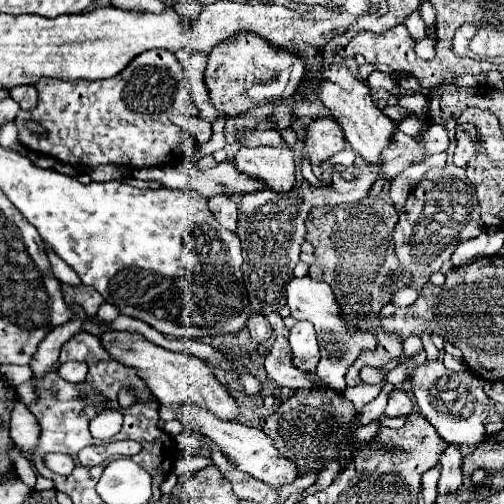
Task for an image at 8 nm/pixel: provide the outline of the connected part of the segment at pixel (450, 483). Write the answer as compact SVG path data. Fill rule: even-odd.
M449 445L441 457L441 477L439 477L439 485L437 485L437 495L453 495L459 491L459 487L463 485L463 477L461 477L461 451L455 445Z

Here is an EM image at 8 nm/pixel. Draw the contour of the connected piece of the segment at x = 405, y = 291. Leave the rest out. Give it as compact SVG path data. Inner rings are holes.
M404 287L399 289L392 297L392 304L399 307L406 307L414 303L417 299L418 293L412 287Z

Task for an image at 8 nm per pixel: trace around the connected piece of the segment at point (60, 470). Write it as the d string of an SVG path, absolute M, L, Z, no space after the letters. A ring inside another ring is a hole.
M51 453L45 455L45 465L49 469L53 469L53 473L57 475L69 475L73 471L73 459L69 455L59 455L59 453Z

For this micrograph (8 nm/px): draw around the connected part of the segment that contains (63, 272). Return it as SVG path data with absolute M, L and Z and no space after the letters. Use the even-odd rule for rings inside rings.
M47 247L47 255L49 255L49 259L51 259L51 267L53 267L55 277L57 277L63 285L69 285L69 287L79 287L79 285L81 285L79 275L77 275L61 257L57 257L49 247Z

